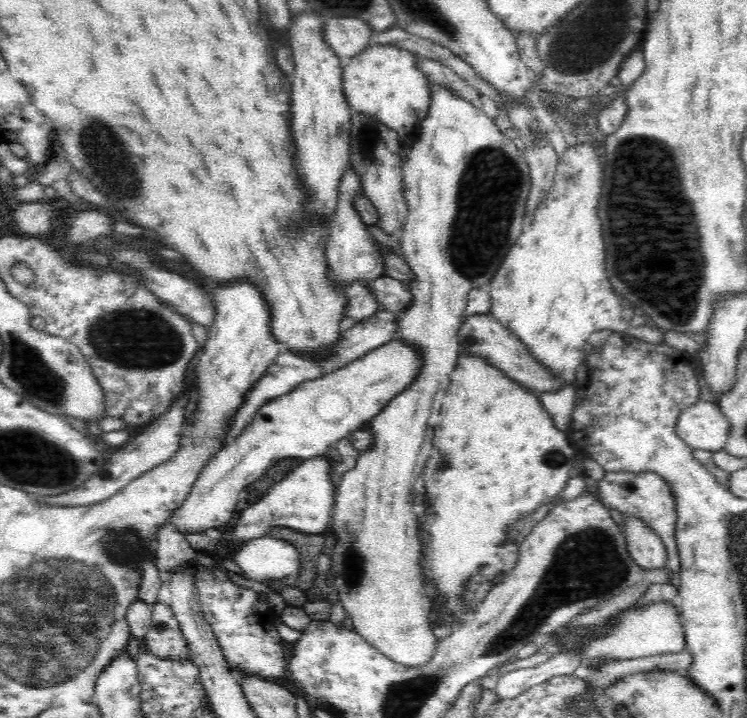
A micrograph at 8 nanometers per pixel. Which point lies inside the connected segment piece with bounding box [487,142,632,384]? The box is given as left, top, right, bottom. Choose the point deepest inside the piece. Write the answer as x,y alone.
552,292

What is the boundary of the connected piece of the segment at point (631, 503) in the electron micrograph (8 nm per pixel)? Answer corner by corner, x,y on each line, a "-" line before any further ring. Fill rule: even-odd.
650,471
641,473
606,472
604,477
598,481
598,492
600,495
598,500
608,508
616,508
624,517
634,516
646,521
646,525
656,531
665,544
667,550
665,568
679,572
681,564
675,539
676,501
674,501
670,485
660,475

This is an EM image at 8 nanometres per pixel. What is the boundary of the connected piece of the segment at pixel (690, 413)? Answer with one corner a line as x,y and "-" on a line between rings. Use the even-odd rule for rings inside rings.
697,400
680,413
675,431
693,449
722,450
730,432
730,419
716,402

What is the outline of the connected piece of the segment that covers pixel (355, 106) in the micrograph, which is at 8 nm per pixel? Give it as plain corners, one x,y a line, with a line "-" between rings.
370,44
359,55
351,57
350,63
343,68
342,88
350,110
373,115
395,130
409,149
418,140
419,127
428,114
432,86
418,69
416,54
396,45

